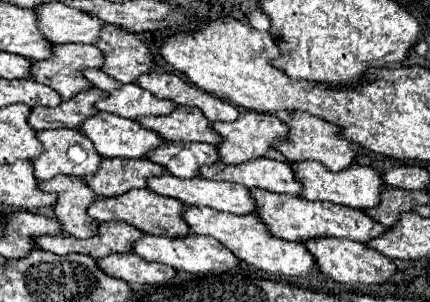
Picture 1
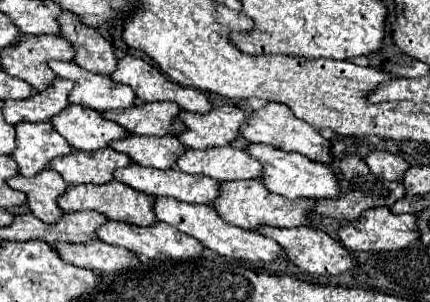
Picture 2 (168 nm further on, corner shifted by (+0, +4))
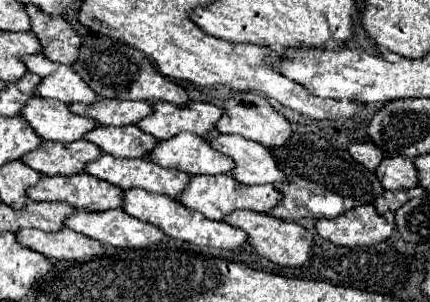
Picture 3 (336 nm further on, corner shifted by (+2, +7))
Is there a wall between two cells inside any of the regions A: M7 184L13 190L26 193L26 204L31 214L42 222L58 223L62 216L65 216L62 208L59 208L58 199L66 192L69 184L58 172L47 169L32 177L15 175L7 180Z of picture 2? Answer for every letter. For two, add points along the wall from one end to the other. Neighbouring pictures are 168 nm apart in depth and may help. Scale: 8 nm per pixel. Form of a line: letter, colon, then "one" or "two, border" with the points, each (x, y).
A: one

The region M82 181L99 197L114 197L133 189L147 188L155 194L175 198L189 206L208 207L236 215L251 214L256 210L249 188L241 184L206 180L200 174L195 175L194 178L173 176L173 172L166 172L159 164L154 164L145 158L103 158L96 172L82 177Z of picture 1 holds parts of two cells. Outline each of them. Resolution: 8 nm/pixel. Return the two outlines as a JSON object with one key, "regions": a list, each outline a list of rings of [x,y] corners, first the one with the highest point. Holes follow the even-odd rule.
{"regions":[[[[103,158],[96,172],[82,177],[82,181],[99,197],[114,197],[133,189],[146,188],[146,179],[164,175],[165,172],[159,164],[154,164],[145,158]]],[[[165,172],[164,175],[146,179],[145,183],[147,190],[151,190],[151,192],[155,192],[155,194],[159,194],[160,196],[175,198],[189,206],[208,207],[220,212],[236,215],[251,214],[256,210],[251,200],[249,188],[228,181],[206,180],[200,174],[195,175],[194,178],[187,178],[173,176],[173,172]]]]}

